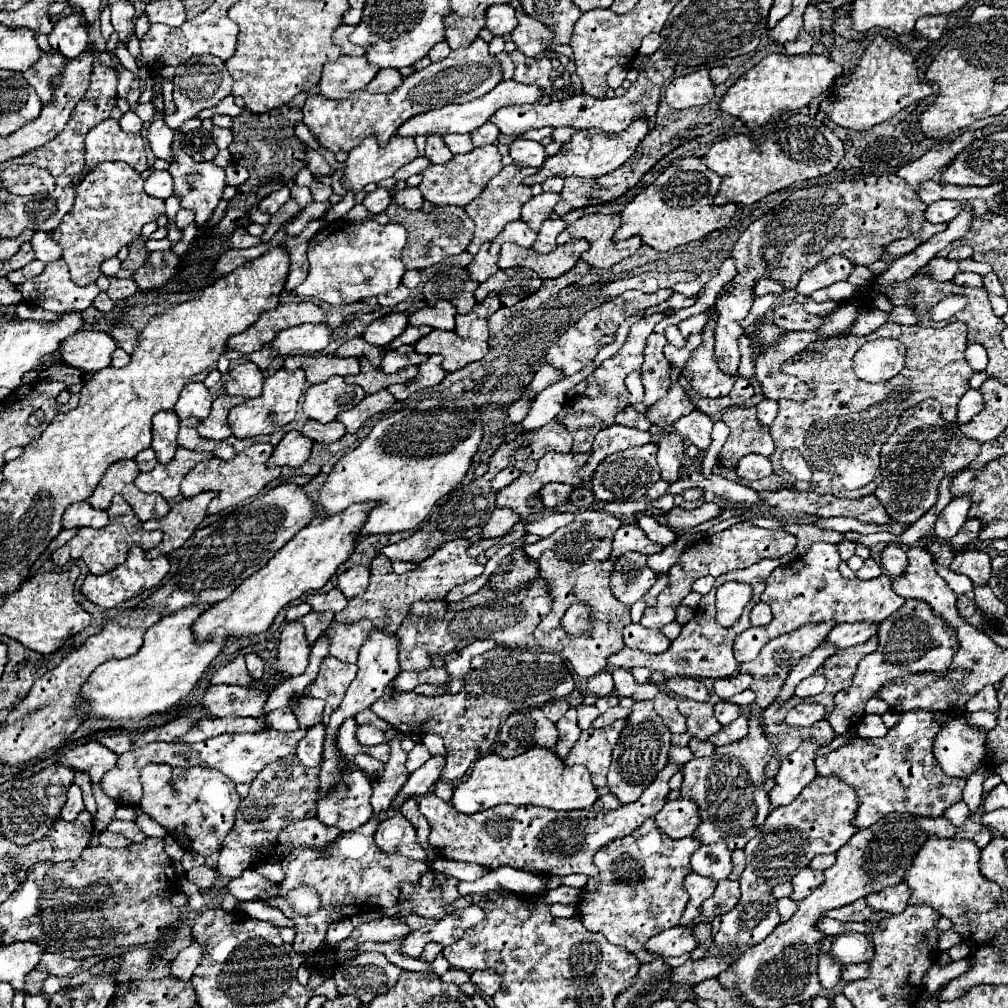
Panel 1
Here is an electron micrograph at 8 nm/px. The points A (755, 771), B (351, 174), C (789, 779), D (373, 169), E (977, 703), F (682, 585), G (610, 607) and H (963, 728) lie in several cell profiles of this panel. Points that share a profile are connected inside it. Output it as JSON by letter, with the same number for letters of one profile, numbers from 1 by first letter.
{"A":1,"B":2,"C":3,"D":2,"E":4,"F":5,"G":6,"H":7}

